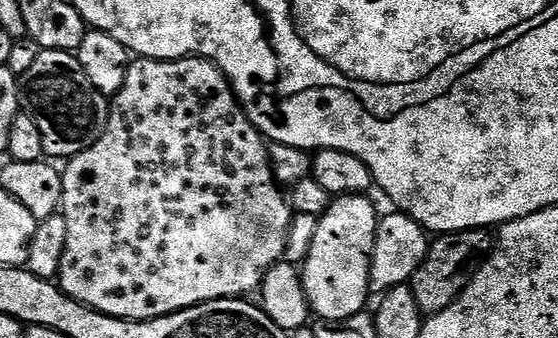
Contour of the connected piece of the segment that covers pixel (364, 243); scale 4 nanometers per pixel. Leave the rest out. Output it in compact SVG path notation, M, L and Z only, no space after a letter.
M348 195L334 198L324 213L317 217L311 229L311 246L301 261L301 276L307 301L312 314L325 321L340 321L364 312L367 306L367 293L371 288L371 252L375 242L375 229L379 226L370 196Z

